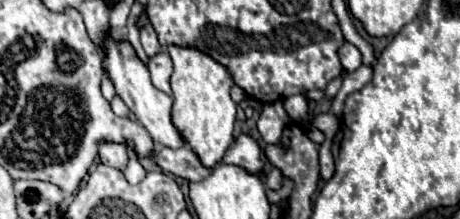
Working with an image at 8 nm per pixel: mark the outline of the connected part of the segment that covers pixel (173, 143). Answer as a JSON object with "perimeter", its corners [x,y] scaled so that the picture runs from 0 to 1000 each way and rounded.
{"perimeter":[[[233,174],[228,237],[233,237],[233,265],[224,274],[224,311],[237,329],[237,347],[241,347],[246,384],[250,384],[254,429],[267,447],[267,466],[293,521],[293,539],[315,575],[315,594],[328,612],[333,648],[350,658],[350,667],[363,667],[363,676],[393,676],[393,667],[402,667],[402,630],[393,621],[393,603],[372,557],[376,447],[367,429],[341,411],[328,384],[324,320],[293,256],[289,210],[280,192],[246,192],[241,174]]]}

